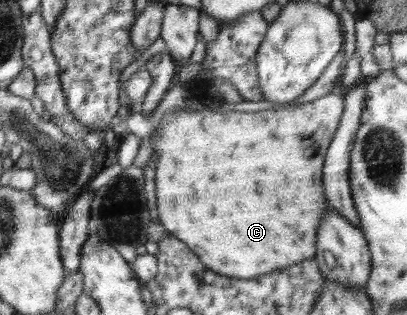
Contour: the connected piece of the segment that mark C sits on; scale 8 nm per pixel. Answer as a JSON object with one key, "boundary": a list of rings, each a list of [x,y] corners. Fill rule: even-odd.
{"boundary":[[[192,79],[182,84],[184,90],[183,98],[192,99],[195,103],[193,105],[194,109],[189,109],[189,111],[182,109],[166,111],[159,120],[157,135],[153,134],[152,154],[153,156],[157,156],[154,173],[156,205],[159,220],[166,230],[167,235],[182,240],[191,249],[191,252],[194,252],[199,257],[199,260],[203,261],[213,272],[240,279],[258,277],[259,275],[291,267],[305,259],[311,259],[317,252],[317,231],[319,231],[319,223],[323,219],[323,207],[327,204],[324,198],[322,170],[327,149],[333,140],[335,131],[337,131],[338,122],[344,111],[343,93],[334,91],[309,103],[297,107],[284,107],[279,110],[268,109],[251,113],[243,111],[223,111],[222,108],[213,110],[211,107],[205,107],[201,102],[198,102],[199,98],[198,94],[195,94],[195,87],[191,87],[197,85],[197,81],[196,79]],[[275,132],[277,132],[277,136],[279,136],[281,142],[285,140],[285,142],[295,142],[295,144],[275,144],[273,142],[275,140]]]}

